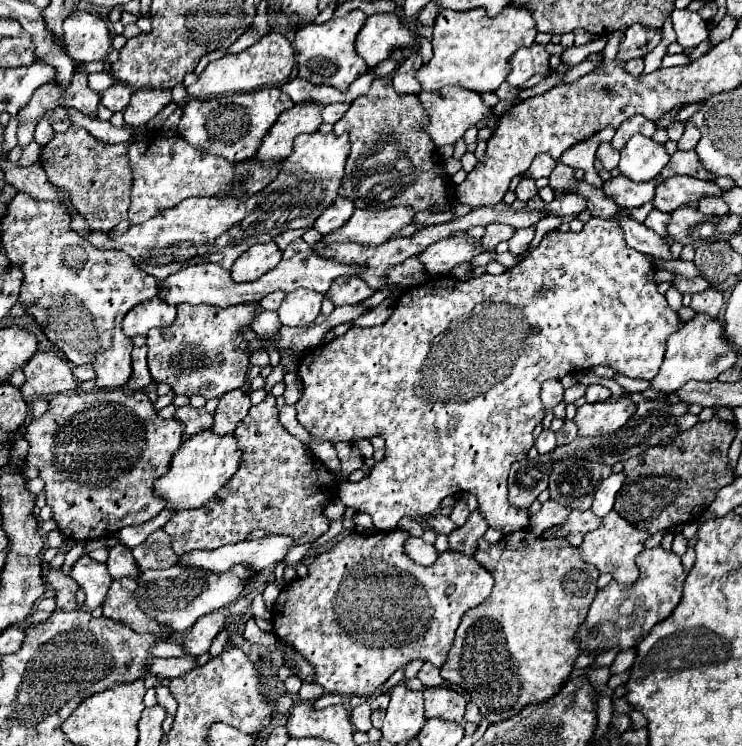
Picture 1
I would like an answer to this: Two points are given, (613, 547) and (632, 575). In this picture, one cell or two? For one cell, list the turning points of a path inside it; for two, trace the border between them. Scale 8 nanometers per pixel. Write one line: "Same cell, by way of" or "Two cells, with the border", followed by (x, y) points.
Same cell, by way of (623, 561)

